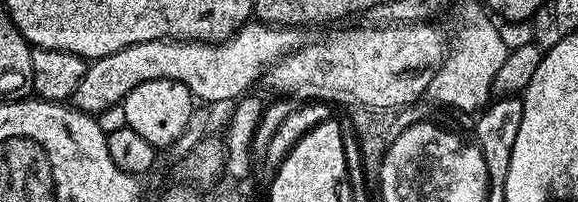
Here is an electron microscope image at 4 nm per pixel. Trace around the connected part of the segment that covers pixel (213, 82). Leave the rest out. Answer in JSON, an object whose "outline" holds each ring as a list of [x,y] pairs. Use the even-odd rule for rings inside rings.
{"outline":[[[247,23],[238,29],[232,36],[228,38],[227,41],[220,41],[217,43],[203,43],[200,41],[149,41],[148,43],[136,43],[132,47],[124,47],[124,51],[116,51],[112,55],[104,55],[103,57],[97,58],[93,63],[87,64],[86,74],[84,79],[80,81],[80,87],[76,87],[74,96],[72,98],[72,104],[75,109],[84,111],[91,115],[97,115],[104,110],[111,108],[113,105],[121,105],[125,101],[126,97],[132,90],[136,87],[140,87],[140,83],[148,83],[152,79],[172,79],[173,81],[179,81],[184,83],[184,87],[188,87],[188,91],[202,103],[210,103],[206,101],[231,101],[231,103],[237,102],[239,98],[243,95],[249,94],[251,92],[250,87],[255,83],[255,85],[261,80],[263,73],[270,68],[271,65],[275,65],[281,57],[286,57],[290,53],[293,53],[295,49],[299,49],[300,46],[307,44],[308,37],[305,37],[303,30],[298,27],[275,27],[273,25],[268,25],[265,23]]]}

